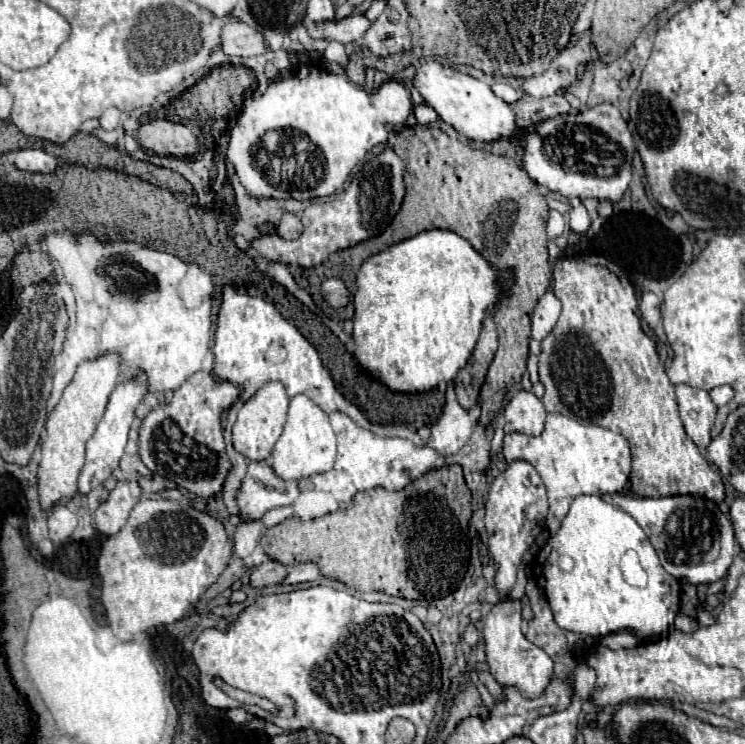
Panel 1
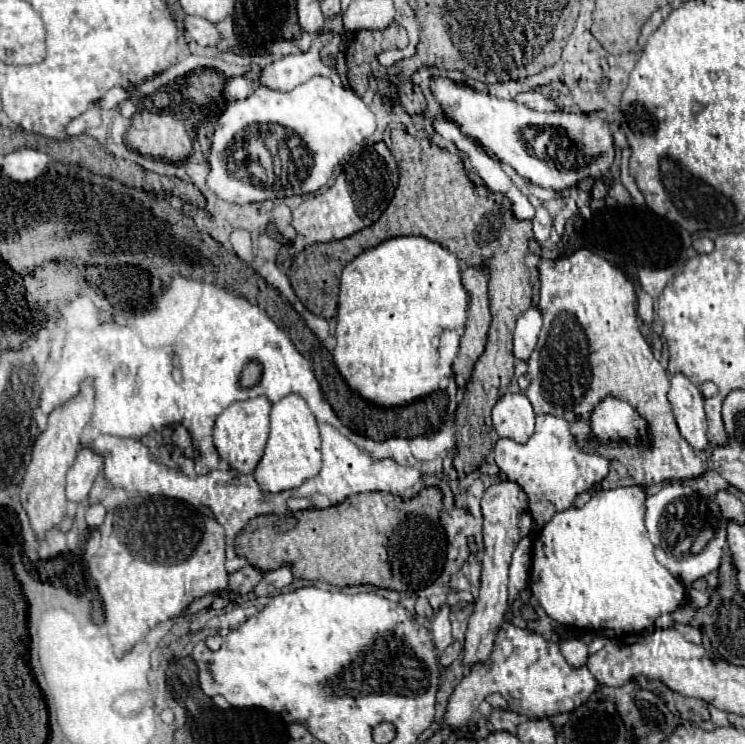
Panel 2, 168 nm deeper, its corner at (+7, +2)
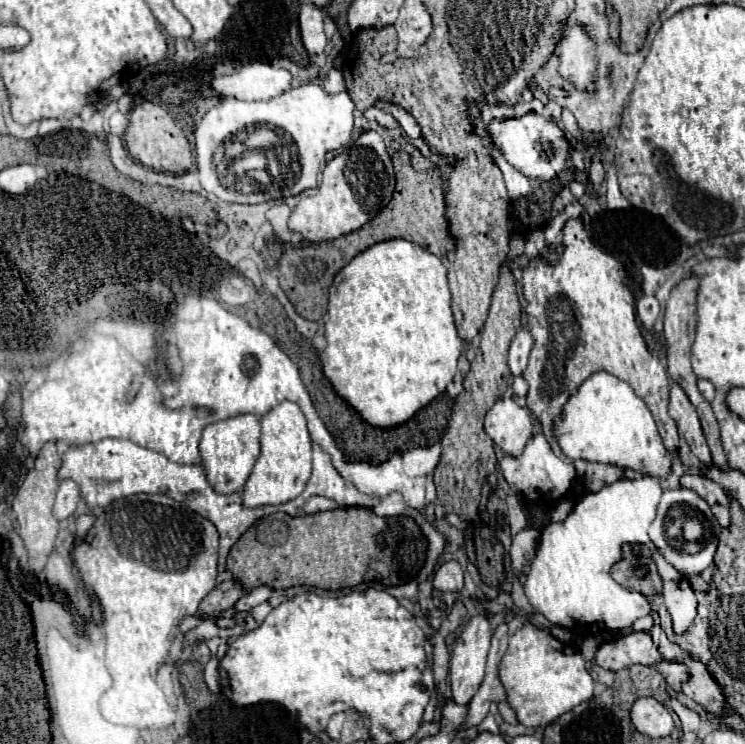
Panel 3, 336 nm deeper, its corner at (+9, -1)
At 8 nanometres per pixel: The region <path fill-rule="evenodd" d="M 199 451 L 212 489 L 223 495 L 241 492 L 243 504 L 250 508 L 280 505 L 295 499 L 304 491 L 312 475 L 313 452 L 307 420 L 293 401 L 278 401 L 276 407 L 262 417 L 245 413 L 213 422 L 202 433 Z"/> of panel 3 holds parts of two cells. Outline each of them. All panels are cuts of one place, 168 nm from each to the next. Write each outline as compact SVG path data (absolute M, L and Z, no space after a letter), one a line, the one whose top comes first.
M278 401L276 407L271 408L266 415L261 417L261 453L256 460L248 480L241 491L243 504L246 507L254 508L268 505L280 505L295 499L304 491L306 484L312 475L312 441L308 432L307 420L300 410L299 405L293 401Z
M245 413L208 425L202 433L199 451L201 465L212 489L227 495L243 491L244 484L261 453L261 417Z

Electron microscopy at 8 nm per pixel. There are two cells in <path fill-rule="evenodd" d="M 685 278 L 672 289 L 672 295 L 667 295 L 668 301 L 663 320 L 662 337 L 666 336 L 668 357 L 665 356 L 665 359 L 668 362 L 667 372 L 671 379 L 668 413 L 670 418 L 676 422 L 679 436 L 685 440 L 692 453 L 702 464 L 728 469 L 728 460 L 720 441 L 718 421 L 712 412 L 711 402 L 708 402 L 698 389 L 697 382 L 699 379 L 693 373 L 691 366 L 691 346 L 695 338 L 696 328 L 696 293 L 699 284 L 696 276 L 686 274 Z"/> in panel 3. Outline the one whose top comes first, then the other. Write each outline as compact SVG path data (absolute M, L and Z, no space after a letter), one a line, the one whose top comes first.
M685 275L684 281L680 281L674 289L672 295L667 295L667 305L665 307L665 316L663 323L662 337L666 336L666 347L668 347L668 357L665 356L667 364L667 372L669 378L675 383L678 383L695 407L699 416L699 421L705 435L708 448L711 451L713 466L720 467L720 469L728 469L729 464L725 451L721 445L718 421L712 412L711 402L708 402L698 389L698 378L693 373L690 355L693 339L695 338L696 318L695 318L695 304L696 293L698 287L698 280L696 276Z
M671 380L668 413L676 422L678 434L689 445L692 453L702 464L713 466L710 448L708 448L699 416L684 389Z

